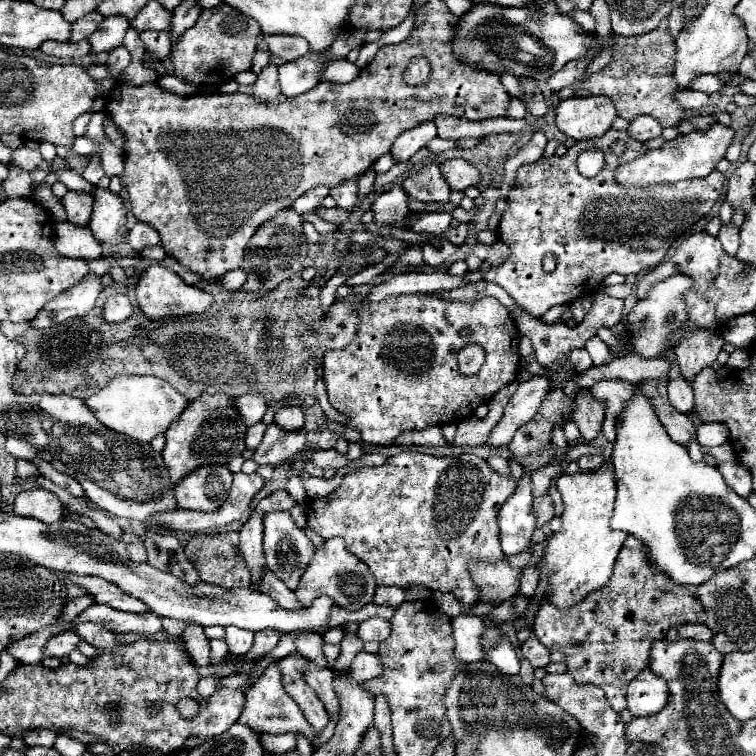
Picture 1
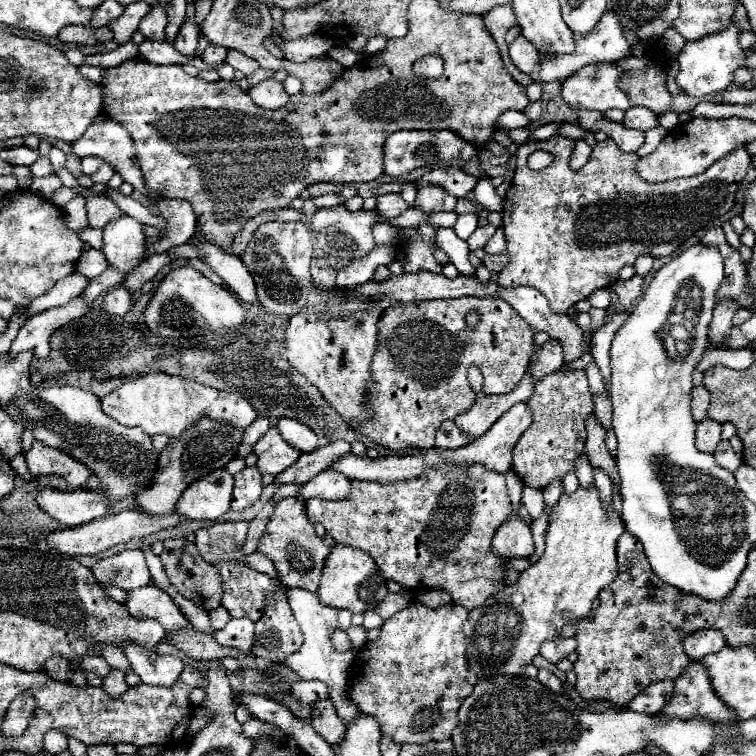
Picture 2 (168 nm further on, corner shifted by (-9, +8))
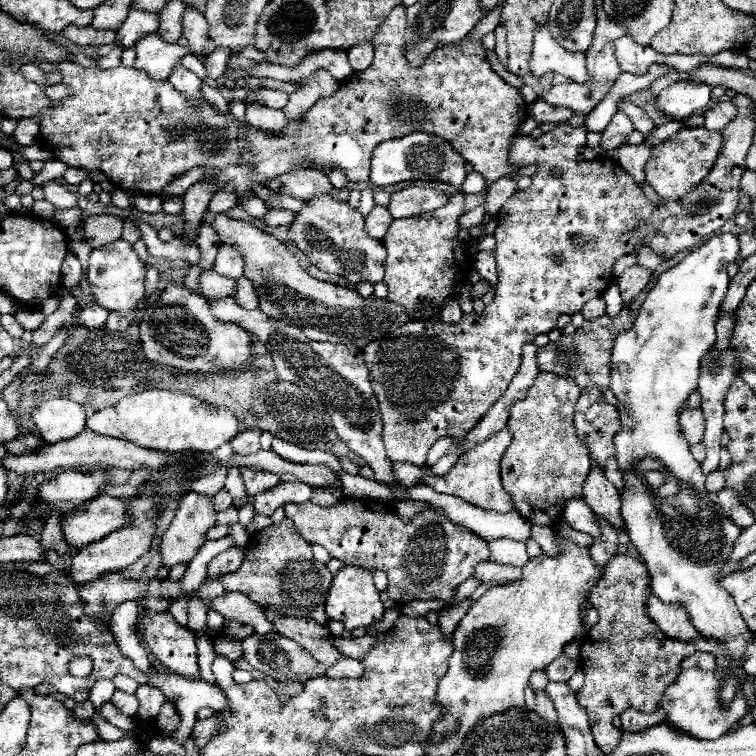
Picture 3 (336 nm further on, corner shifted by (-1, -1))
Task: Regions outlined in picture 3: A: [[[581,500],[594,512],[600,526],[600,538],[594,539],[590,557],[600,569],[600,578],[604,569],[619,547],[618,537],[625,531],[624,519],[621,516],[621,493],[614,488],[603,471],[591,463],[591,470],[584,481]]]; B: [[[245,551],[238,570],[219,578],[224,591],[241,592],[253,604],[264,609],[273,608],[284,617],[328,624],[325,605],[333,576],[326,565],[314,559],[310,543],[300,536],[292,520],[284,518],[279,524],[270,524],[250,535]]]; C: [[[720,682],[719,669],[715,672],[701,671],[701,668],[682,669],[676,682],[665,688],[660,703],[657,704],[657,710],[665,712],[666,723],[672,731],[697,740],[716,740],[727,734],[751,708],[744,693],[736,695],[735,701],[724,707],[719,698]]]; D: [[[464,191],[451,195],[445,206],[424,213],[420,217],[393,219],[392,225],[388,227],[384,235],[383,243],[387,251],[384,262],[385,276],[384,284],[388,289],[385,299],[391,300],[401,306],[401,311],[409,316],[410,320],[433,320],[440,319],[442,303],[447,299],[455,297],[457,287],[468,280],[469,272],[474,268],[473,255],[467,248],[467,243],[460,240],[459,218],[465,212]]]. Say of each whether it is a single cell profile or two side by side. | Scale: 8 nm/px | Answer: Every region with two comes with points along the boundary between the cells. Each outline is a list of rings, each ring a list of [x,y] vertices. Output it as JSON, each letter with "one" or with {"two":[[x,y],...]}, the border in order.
{"A":{"two":[[596,517],[602,517],[620,532]]},"B":"one","C":"one","D":"one"}

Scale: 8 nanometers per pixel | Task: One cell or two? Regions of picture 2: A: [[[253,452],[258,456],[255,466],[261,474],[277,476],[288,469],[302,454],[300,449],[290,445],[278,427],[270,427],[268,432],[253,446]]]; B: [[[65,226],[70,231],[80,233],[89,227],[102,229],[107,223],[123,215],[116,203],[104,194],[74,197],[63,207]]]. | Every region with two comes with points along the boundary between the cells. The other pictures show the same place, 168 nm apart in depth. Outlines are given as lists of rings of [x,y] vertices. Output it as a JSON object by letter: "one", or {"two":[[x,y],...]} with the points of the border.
{"A":"one","B":{"two":[[85,198],[84,207],[89,225]]}}

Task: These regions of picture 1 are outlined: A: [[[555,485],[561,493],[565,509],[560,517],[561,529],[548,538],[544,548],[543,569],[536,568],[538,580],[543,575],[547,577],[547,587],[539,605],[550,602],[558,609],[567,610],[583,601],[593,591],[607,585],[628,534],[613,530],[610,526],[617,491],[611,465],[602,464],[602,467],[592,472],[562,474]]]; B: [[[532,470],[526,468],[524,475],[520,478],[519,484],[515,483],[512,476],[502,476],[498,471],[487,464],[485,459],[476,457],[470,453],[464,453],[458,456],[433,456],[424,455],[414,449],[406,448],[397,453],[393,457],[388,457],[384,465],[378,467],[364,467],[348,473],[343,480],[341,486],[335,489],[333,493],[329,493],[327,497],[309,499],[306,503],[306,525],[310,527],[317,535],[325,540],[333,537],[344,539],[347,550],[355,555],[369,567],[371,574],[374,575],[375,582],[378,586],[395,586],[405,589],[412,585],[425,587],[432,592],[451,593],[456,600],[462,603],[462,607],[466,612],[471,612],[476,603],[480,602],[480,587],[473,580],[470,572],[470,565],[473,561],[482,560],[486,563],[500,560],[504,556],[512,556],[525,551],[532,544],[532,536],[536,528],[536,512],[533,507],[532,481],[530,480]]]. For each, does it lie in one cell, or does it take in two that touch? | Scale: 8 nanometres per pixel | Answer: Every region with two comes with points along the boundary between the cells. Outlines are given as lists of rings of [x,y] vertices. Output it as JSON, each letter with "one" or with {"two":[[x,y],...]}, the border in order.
{"A":"one","B":{"two":[[517,485],[496,514],[498,540],[504,555]]}}

